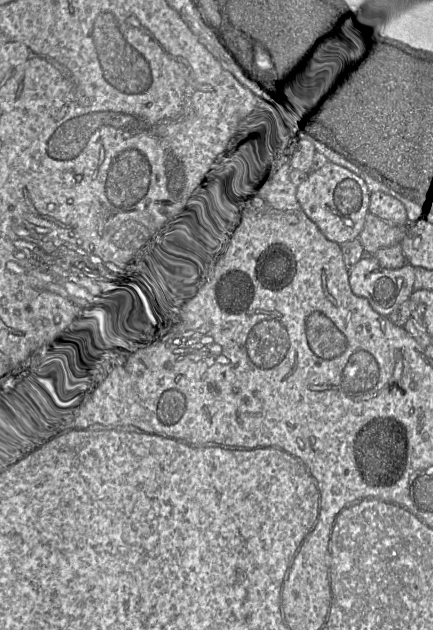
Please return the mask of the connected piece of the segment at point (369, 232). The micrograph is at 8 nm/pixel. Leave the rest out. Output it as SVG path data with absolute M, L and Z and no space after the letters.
M367 213L363 229L358 238L368 255L378 249L400 245L405 237L408 225L394 225L377 216Z

